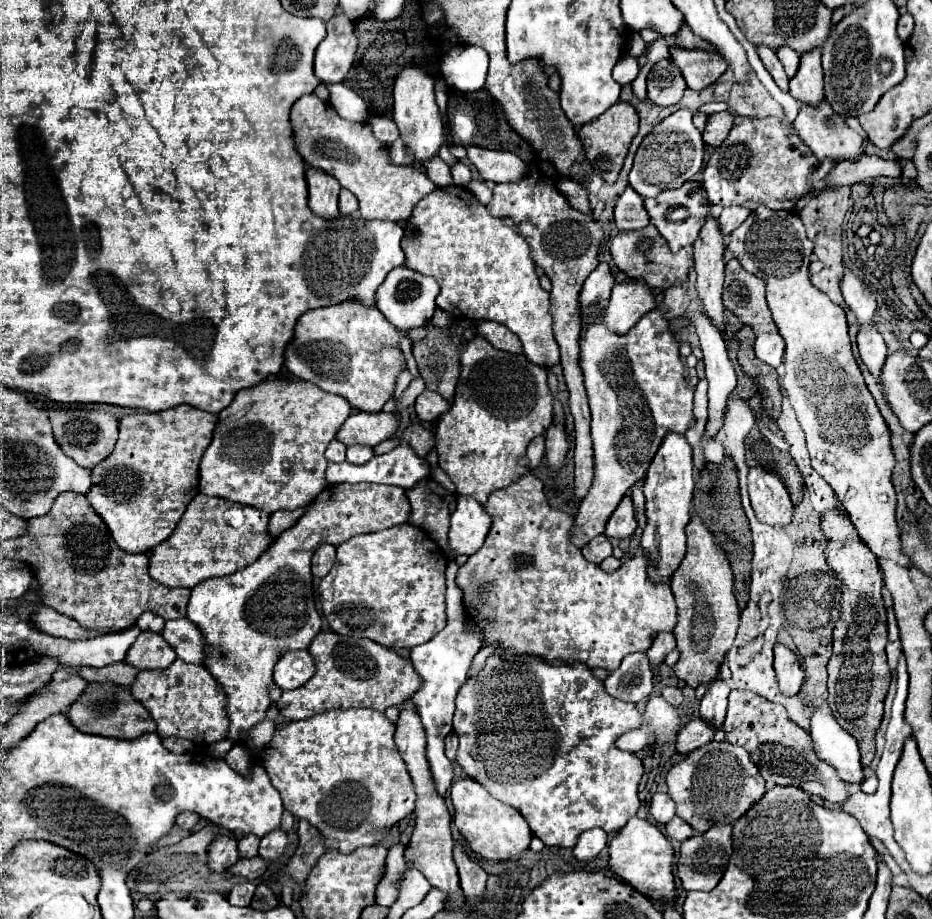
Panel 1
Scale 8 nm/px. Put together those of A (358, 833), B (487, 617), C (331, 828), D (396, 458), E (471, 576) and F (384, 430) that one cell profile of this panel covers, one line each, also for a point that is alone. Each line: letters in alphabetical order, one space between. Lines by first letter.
A C
B E
D
F

